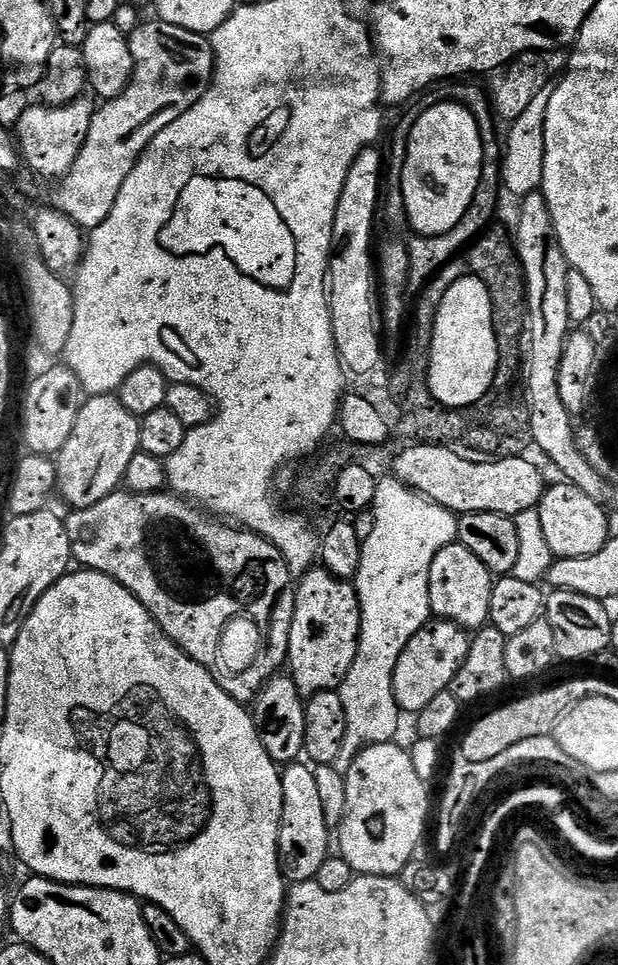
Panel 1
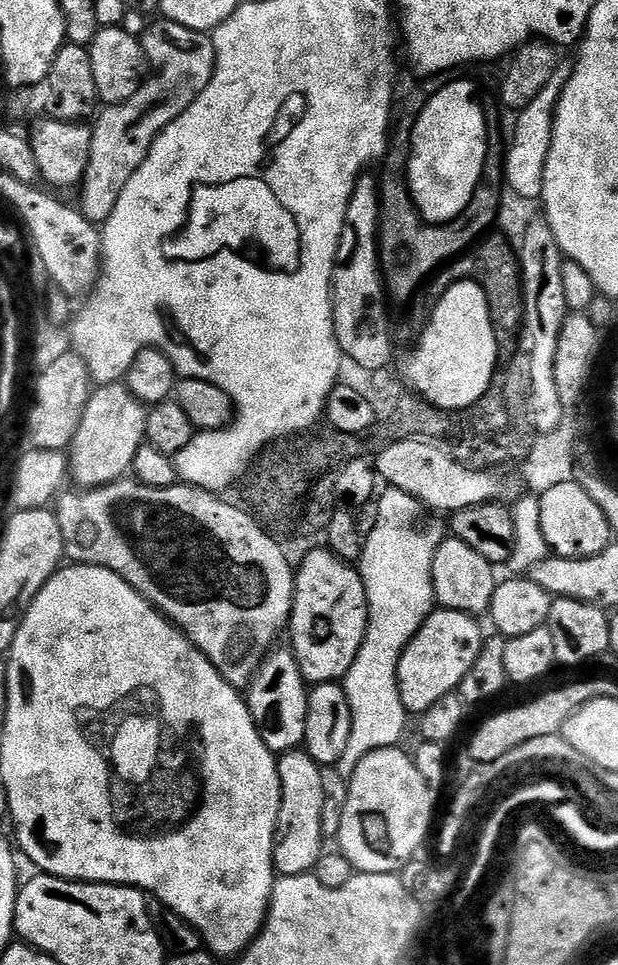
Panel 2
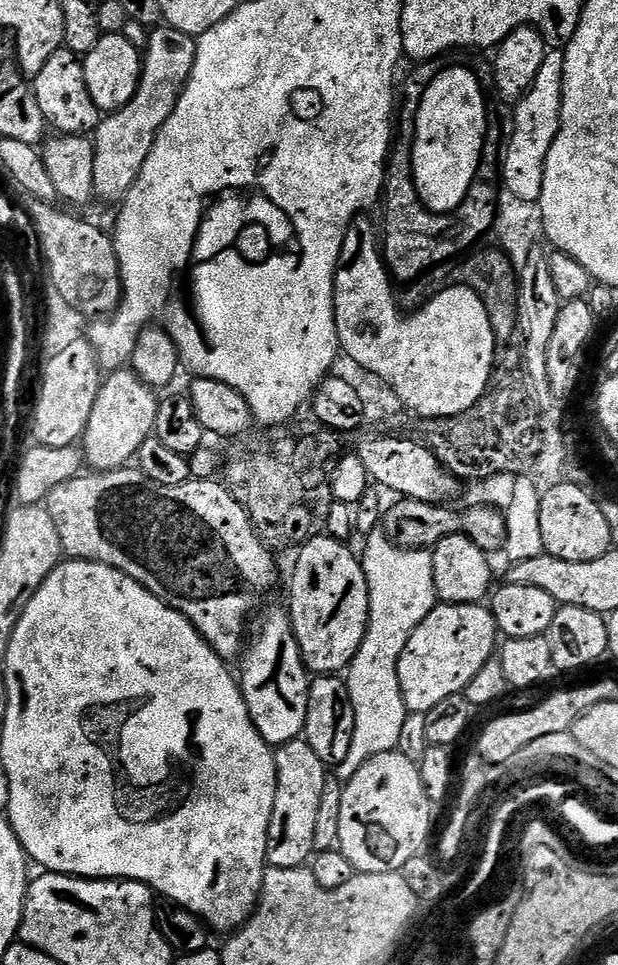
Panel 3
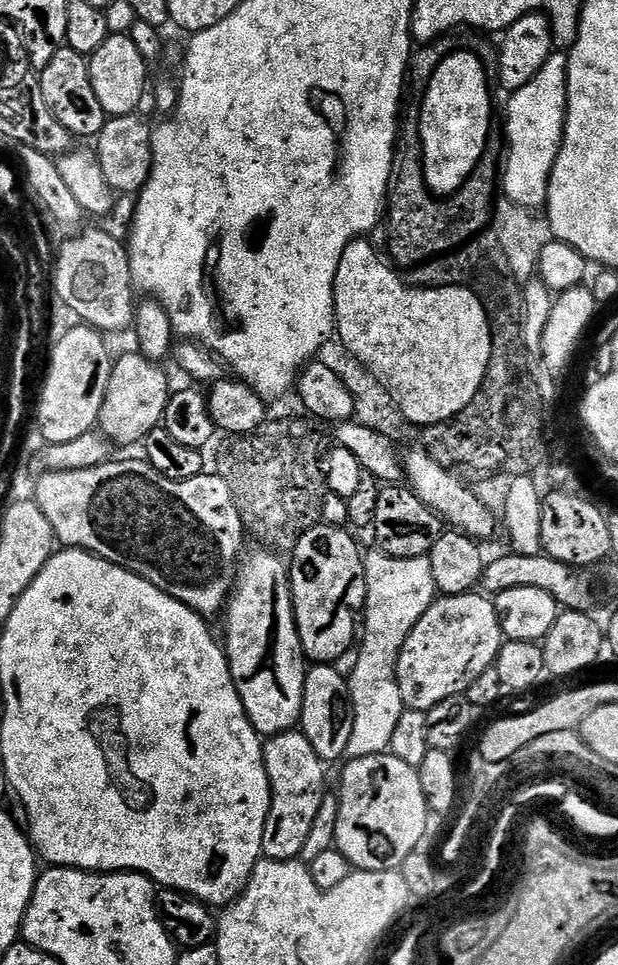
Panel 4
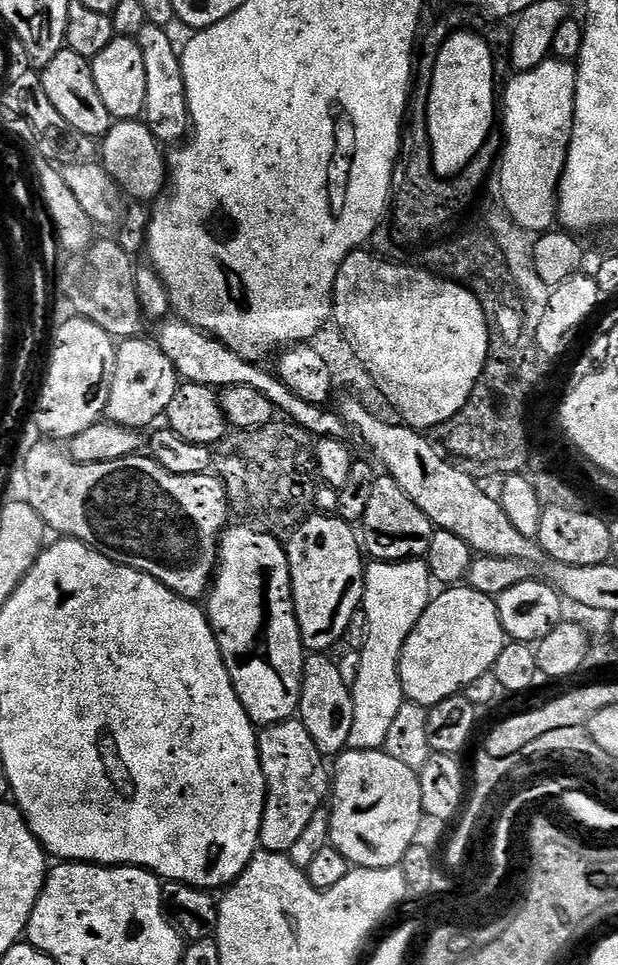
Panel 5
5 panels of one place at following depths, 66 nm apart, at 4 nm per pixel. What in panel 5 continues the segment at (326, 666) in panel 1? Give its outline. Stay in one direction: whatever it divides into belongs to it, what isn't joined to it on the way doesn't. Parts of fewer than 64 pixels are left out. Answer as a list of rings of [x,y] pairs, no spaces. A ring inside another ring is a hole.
[[[312,514],[287,537],[286,547],[300,637],[309,653],[327,653],[347,634],[364,602],[366,556],[357,529],[336,514]]]

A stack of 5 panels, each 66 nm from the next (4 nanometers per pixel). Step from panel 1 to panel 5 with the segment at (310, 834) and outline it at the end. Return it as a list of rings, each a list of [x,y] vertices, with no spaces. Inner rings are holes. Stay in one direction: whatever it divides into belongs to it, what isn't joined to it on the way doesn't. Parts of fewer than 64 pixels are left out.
[[[298,718],[280,724],[267,725],[259,733],[260,765],[266,778],[268,797],[264,803],[260,848],[266,852],[288,854],[294,842],[305,832],[310,818],[319,808],[325,807],[330,792],[330,772],[324,769],[325,757],[321,756],[310,730]]]

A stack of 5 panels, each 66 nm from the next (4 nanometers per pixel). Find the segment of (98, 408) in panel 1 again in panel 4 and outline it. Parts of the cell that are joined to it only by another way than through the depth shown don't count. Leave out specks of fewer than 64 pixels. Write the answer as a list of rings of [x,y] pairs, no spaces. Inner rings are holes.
[[[131,351],[125,356],[115,357],[110,374],[110,386],[106,386],[106,398],[100,411],[99,431],[116,446],[139,445],[144,436],[150,434],[150,430],[161,427],[170,395],[168,376],[160,369],[163,367],[140,355],[139,351]]]

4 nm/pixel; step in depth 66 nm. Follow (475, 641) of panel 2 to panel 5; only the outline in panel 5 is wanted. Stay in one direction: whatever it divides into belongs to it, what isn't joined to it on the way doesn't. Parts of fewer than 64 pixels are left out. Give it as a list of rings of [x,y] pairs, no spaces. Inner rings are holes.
[[[448,586],[441,594],[433,595],[429,600],[422,618],[418,618],[418,626],[410,630],[410,638],[406,638],[406,646],[402,646],[400,655],[400,681],[405,701],[416,703],[426,709],[432,708],[451,696],[458,696],[474,682],[474,678],[482,678],[482,674],[493,671],[498,654],[502,654],[506,637],[504,627],[498,618],[498,606],[493,597],[478,594],[478,590],[467,586]]]

